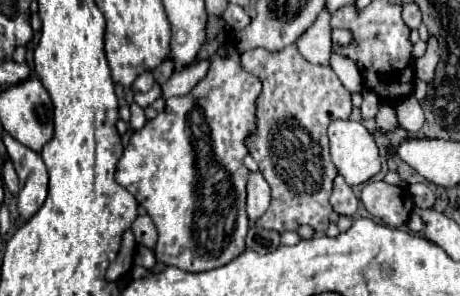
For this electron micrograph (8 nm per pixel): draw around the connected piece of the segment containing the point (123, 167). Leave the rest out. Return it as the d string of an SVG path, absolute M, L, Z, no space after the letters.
M233 42L219 46L209 60L211 66L207 74L189 94L169 98L165 110L131 136L115 172L115 180L137 198L157 226L157 262L177 266L187 272L213 270L237 258L245 250L245 234L249 230L245 212L245 184L249 170L243 166L243 158L249 154L245 138L257 130L255 112L257 98L261 94L261 80L241 68L241 52L233 46Z

